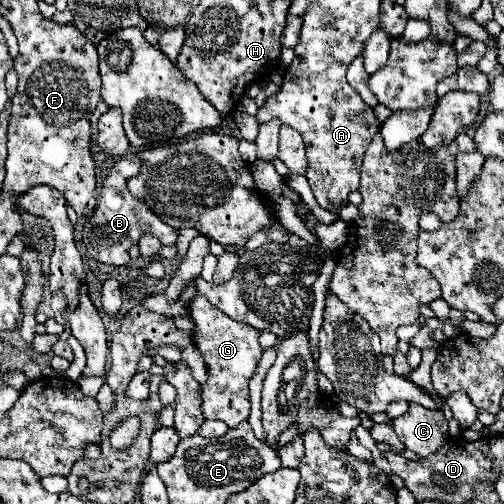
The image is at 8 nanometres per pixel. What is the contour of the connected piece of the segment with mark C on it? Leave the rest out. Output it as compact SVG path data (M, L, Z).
M412 402L410 410L394 420L394 432L418 458L428 458L448 440L448 420L442 412Z

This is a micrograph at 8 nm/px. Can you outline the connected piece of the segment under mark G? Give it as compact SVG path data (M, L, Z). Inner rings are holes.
M194 296L190 302L190 318L194 320L192 340L200 350L208 378L200 388L202 396L202 414L204 418L218 418L228 424L228 428L236 428L242 420L248 418L250 412L250 396L248 382L256 370L256 364L262 356L262 348L258 344L260 332L248 324L238 320L230 320L224 312L216 310L204 296Z

